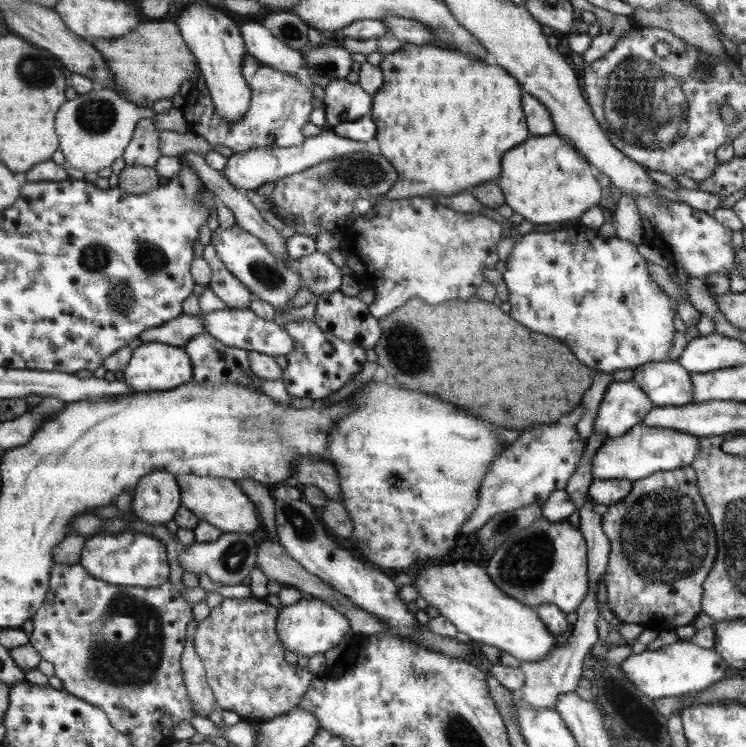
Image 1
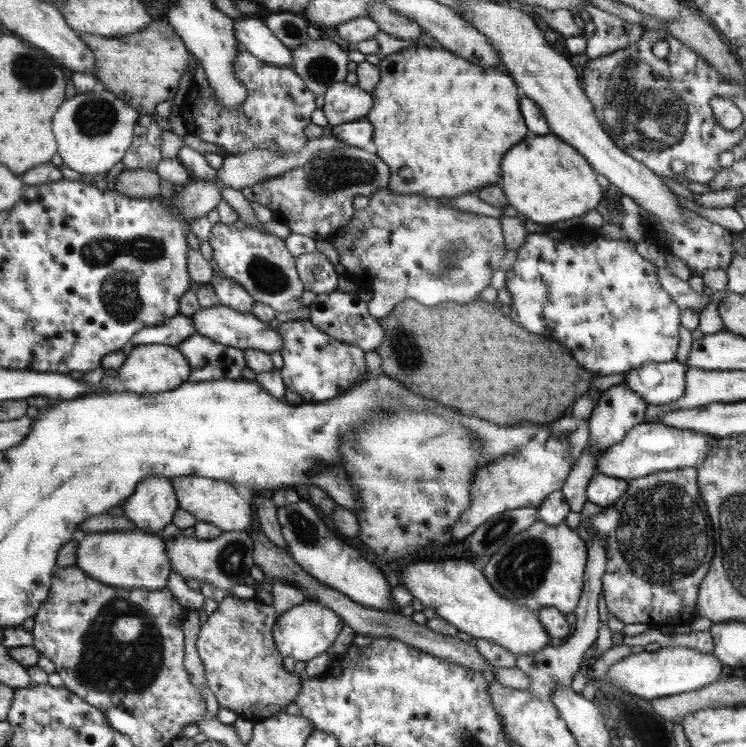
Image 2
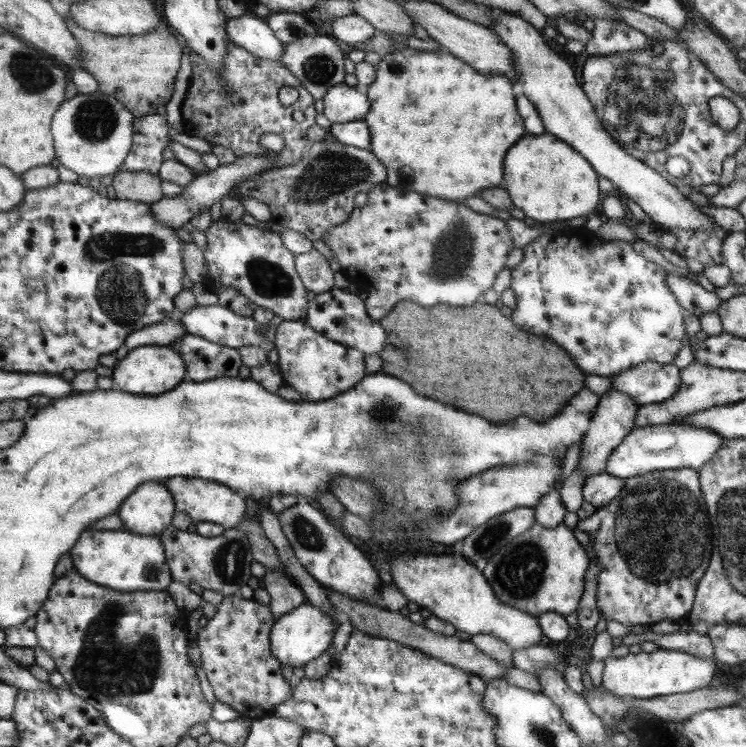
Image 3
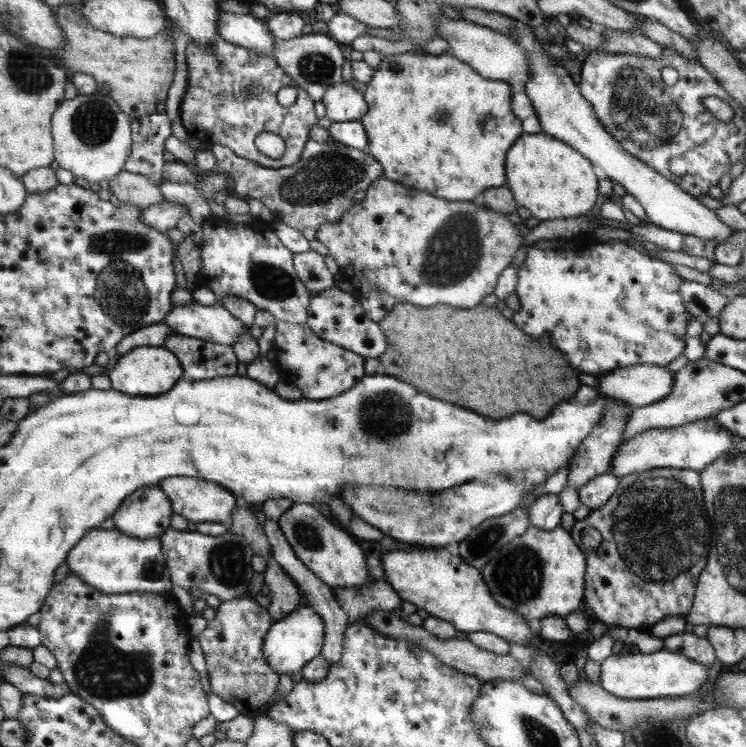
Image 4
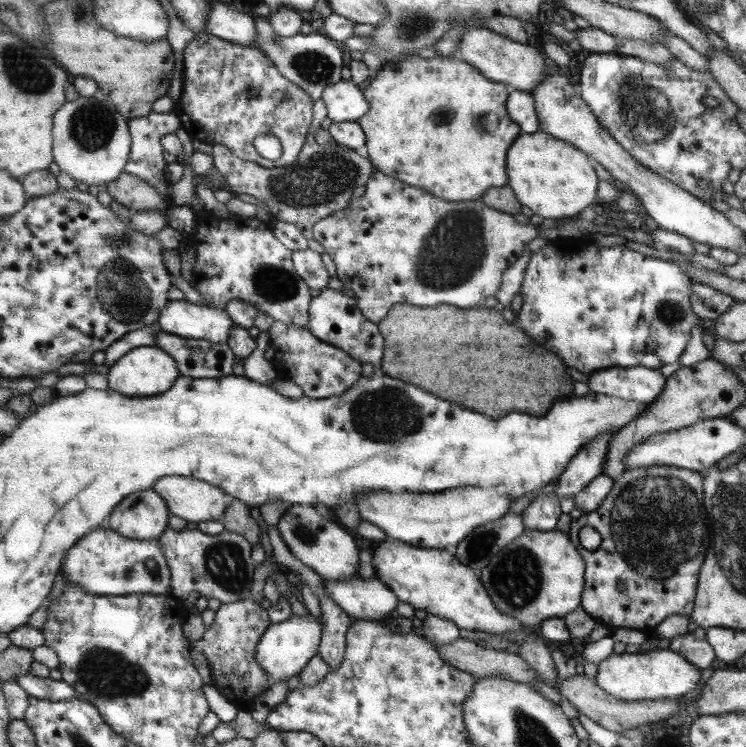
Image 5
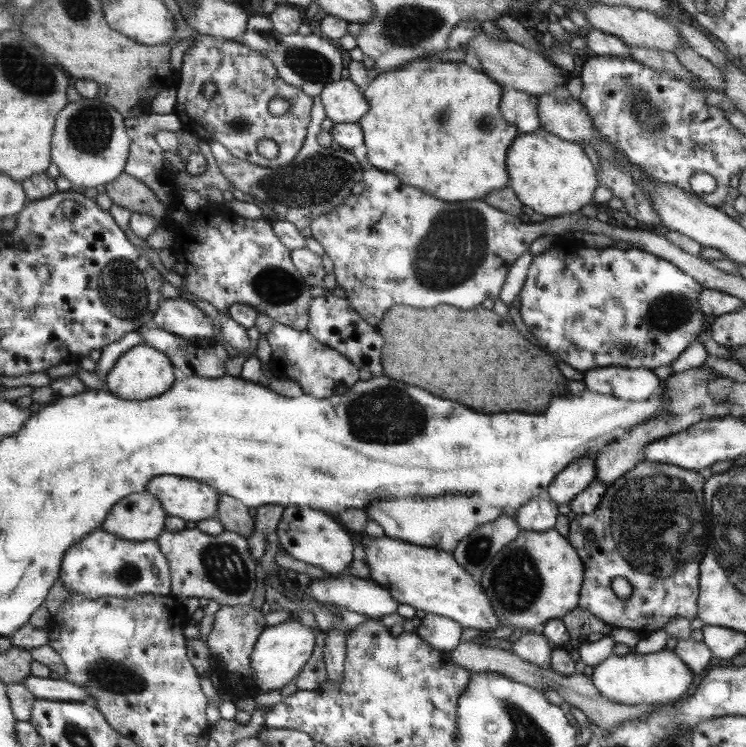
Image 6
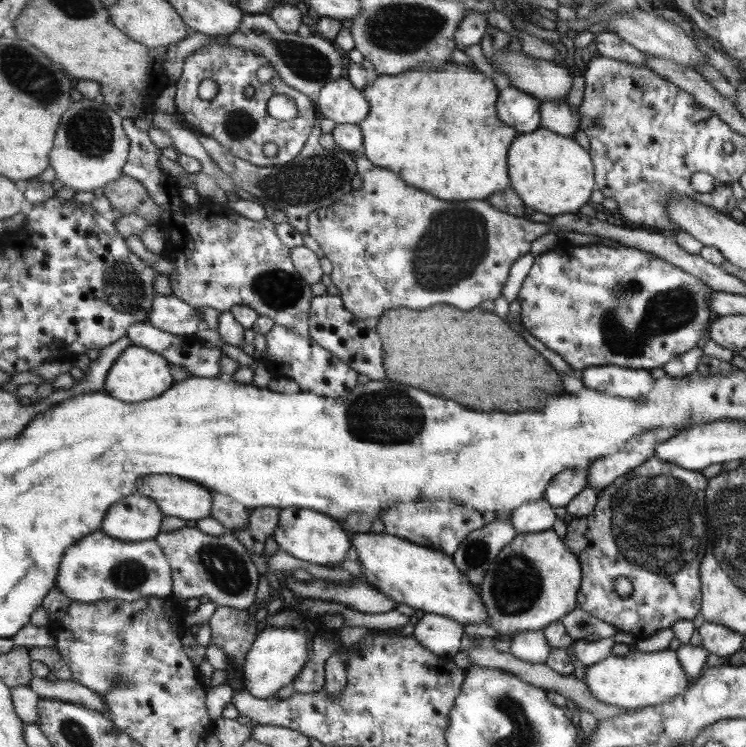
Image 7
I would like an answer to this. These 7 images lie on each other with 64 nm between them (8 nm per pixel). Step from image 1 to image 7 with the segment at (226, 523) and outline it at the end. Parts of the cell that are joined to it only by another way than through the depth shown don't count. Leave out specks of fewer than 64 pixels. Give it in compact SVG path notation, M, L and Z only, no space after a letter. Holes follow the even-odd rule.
M161 474L139 478L135 492L158 503L162 515L184 521L209 517L213 504L213 493L206 487Z

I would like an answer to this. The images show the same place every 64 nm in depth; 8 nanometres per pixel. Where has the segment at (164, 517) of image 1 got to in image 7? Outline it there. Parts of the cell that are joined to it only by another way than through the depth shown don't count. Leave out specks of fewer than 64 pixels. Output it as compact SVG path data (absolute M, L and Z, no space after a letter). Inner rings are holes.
M135 492L122 497L106 510L102 524L99 526L103 533L120 541L139 542L154 539L161 532L162 511L158 503L147 496Z

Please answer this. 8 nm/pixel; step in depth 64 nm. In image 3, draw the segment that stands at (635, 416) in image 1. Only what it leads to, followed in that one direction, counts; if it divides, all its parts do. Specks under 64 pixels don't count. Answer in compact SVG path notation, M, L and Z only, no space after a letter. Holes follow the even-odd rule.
M607 390L603 392L593 409L590 426L588 426L585 435L579 444L579 460L577 467L581 469L583 482L589 475L605 472L605 463L607 457L611 455L613 448L621 444L625 435L633 428L633 418L637 414L637 403L631 397L619 391Z

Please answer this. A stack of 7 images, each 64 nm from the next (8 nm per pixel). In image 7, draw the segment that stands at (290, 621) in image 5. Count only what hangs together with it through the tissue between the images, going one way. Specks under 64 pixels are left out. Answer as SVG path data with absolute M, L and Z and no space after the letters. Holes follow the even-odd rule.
M267 626L260 630L258 638L246 654L246 661L241 664L242 689L251 694L251 697L259 700L275 697L282 686L287 686L287 684L291 684L295 680L307 659L307 638L305 634L301 634L301 632L297 632L293 628Z

